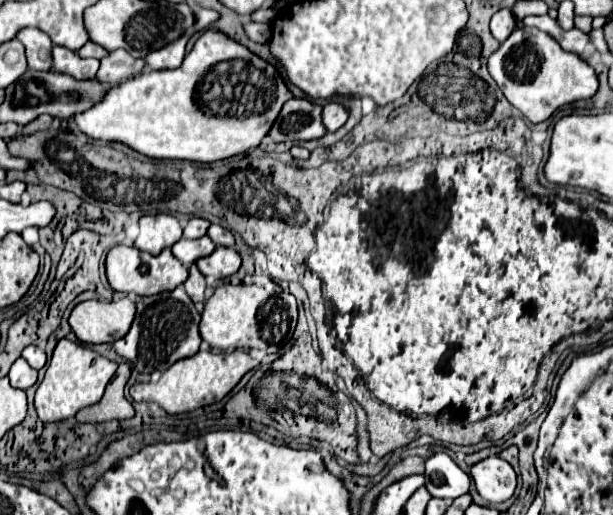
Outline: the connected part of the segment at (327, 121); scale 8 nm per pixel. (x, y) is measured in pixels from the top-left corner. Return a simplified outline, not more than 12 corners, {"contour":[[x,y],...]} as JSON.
{"contour":[[333,101],[323,107],[323,125],[329,133],[343,127],[347,111]]}

